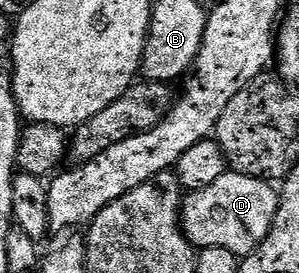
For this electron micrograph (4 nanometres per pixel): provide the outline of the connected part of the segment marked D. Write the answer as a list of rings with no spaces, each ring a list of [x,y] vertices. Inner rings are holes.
[[[229,172],[206,188],[191,191],[180,208],[184,235],[197,248],[226,248],[239,256],[251,254],[272,231],[280,207],[277,187],[272,186],[271,181],[262,178]]]

